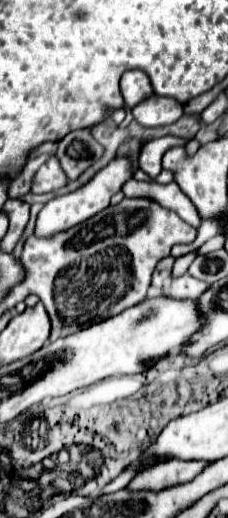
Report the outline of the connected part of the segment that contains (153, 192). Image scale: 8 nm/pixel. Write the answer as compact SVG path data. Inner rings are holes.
M129 179L121 187L121 191L125 193L125 197L149 197L149 199L161 203L169 211L175 211L185 223L189 223L195 229L199 229L199 225L201 225L201 215L199 215L197 207L193 207L191 199L175 183L161 185L155 179L153 181Z

